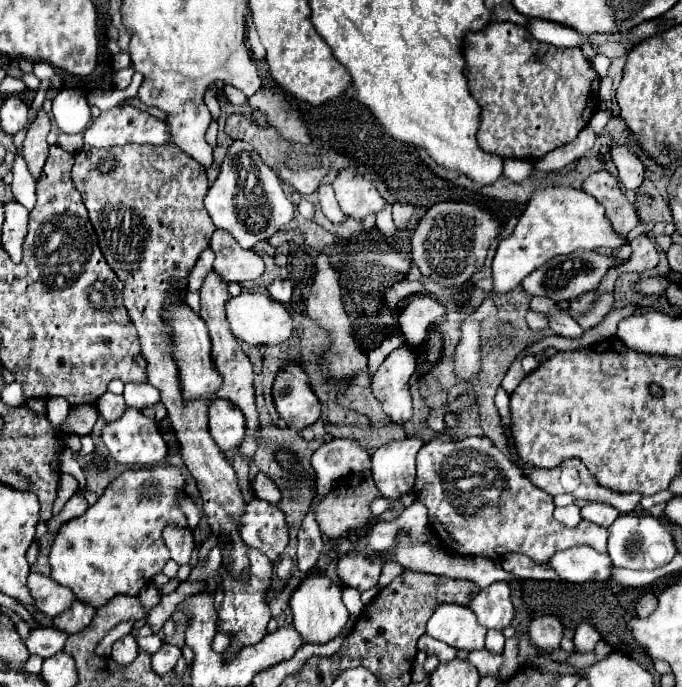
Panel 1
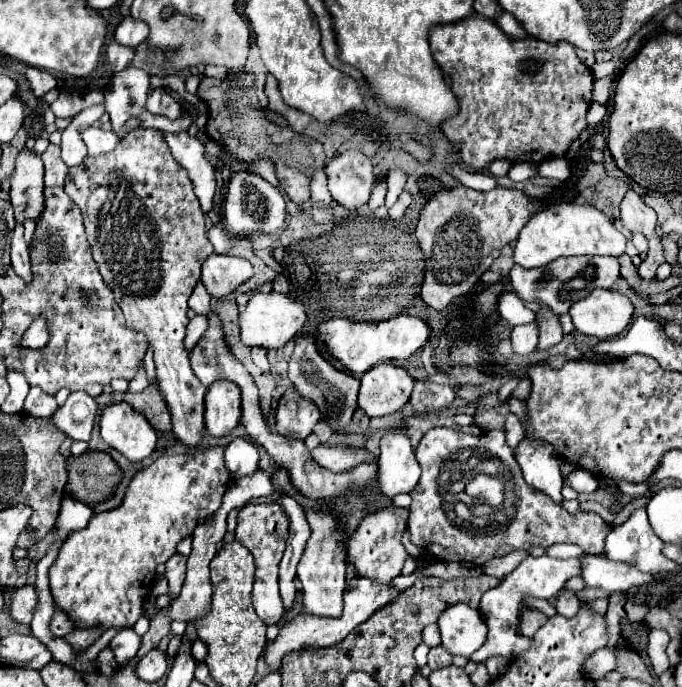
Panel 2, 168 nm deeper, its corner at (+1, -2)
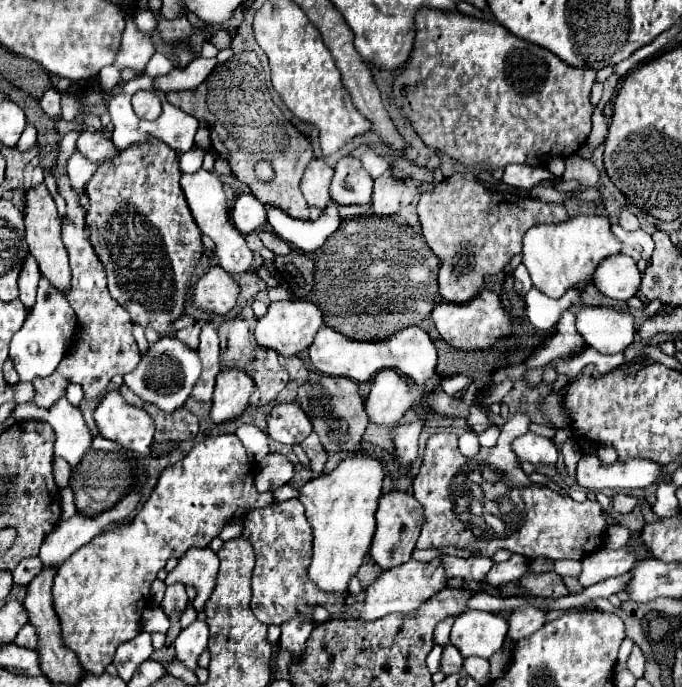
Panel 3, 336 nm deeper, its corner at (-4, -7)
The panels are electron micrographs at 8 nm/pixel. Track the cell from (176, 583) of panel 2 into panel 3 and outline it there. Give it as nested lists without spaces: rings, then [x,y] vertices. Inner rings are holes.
[[[175,583],[175,585],[167,587],[167,593],[165,593],[165,599],[163,599],[161,607],[167,613],[167,617],[171,619],[171,623],[177,623],[183,609],[187,607],[187,603],[189,603],[189,599],[187,599],[187,593],[185,593],[185,585]]]

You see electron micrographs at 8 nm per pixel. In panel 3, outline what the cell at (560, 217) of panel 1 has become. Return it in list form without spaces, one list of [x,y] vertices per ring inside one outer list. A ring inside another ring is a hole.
[[[577,215],[557,225],[531,227],[523,237],[523,265],[527,267],[533,285],[549,297],[559,299],[567,289],[585,283],[597,265],[621,253],[621,241],[613,235],[611,223],[603,215]]]

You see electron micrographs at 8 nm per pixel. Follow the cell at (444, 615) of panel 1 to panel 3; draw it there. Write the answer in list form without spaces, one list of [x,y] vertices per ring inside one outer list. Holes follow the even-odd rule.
[[[487,611],[461,613],[451,629],[451,643],[463,657],[485,657],[497,653],[507,637],[507,621],[501,615]]]

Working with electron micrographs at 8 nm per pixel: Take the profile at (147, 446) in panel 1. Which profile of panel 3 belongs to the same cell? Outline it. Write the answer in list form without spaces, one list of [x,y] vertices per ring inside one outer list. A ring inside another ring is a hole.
[[[119,391],[107,393],[95,409],[95,421],[101,437],[145,457],[153,445],[153,419],[141,407],[125,403]]]

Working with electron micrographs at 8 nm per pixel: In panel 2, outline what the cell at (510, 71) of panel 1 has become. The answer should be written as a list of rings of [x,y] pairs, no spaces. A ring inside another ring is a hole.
[[[480,14],[450,24],[436,24],[430,28],[428,40],[434,62],[442,74],[450,78],[450,90],[460,106],[458,114],[444,120],[440,130],[454,146],[458,146],[466,168],[482,172],[494,160],[540,164],[548,156],[564,156],[570,144],[586,130],[586,112],[590,108],[594,76],[590,68],[578,60],[574,46],[568,42],[548,44],[532,36],[514,38],[504,34],[494,20]]]

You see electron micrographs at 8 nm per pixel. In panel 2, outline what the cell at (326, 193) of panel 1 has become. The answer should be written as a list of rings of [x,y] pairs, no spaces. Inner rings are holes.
[[[316,170],[310,180],[310,200],[316,204],[330,204],[332,196],[326,188],[326,174],[324,170]]]

